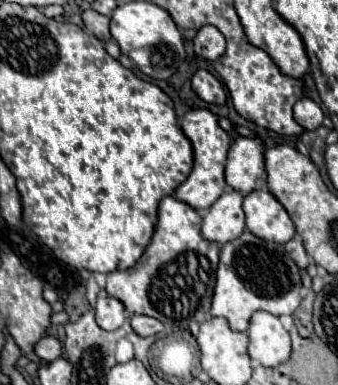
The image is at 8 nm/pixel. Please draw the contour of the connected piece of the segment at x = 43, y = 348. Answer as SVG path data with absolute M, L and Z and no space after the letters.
M46 335L46 337L42 337L42 339L36 343L34 353L36 353L42 361L48 361L48 363L50 363L50 361L54 361L54 359L58 359L58 357L60 357L62 347L60 347L58 339L54 339L54 337Z

